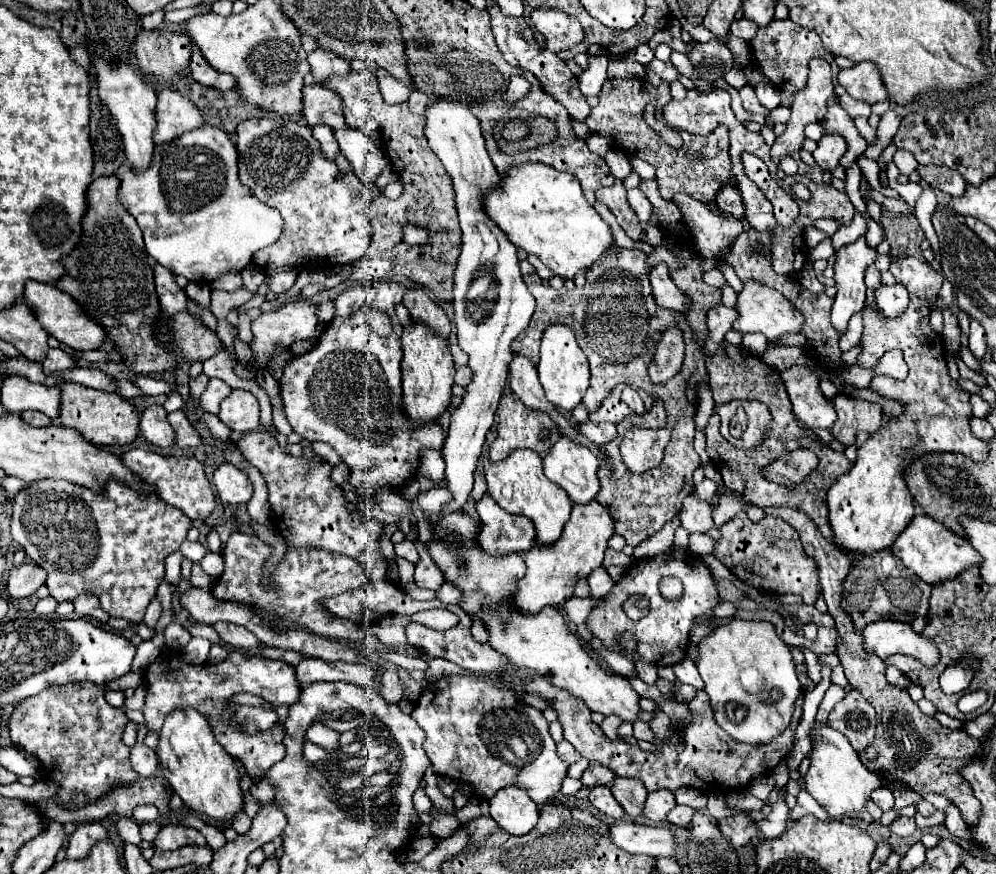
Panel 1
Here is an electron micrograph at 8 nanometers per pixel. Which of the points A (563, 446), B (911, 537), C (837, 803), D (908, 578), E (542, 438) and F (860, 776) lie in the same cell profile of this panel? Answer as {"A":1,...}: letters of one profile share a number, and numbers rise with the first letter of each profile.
{"A":1,"B":2,"C":3,"D":4,"E":5,"F":3}

